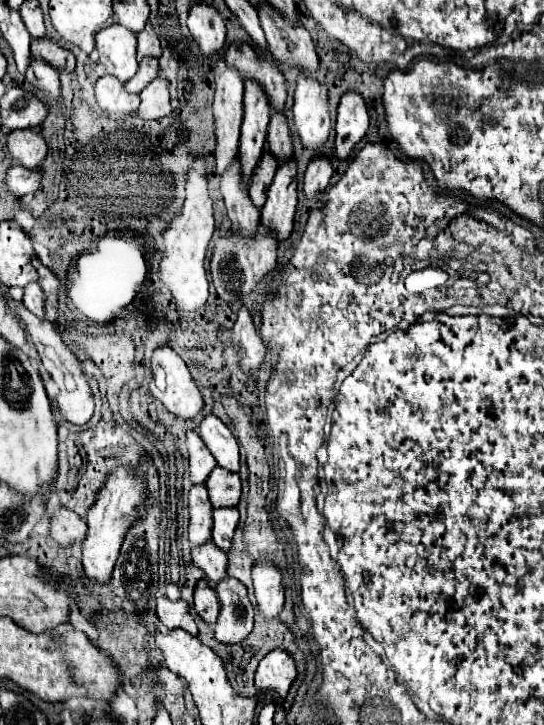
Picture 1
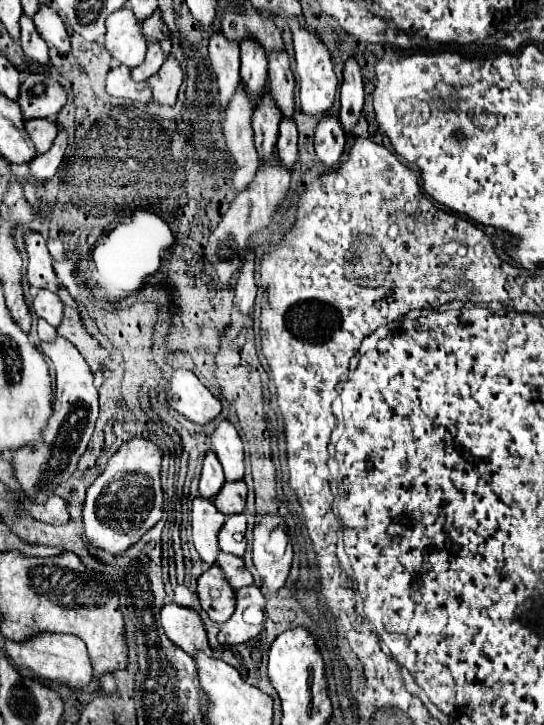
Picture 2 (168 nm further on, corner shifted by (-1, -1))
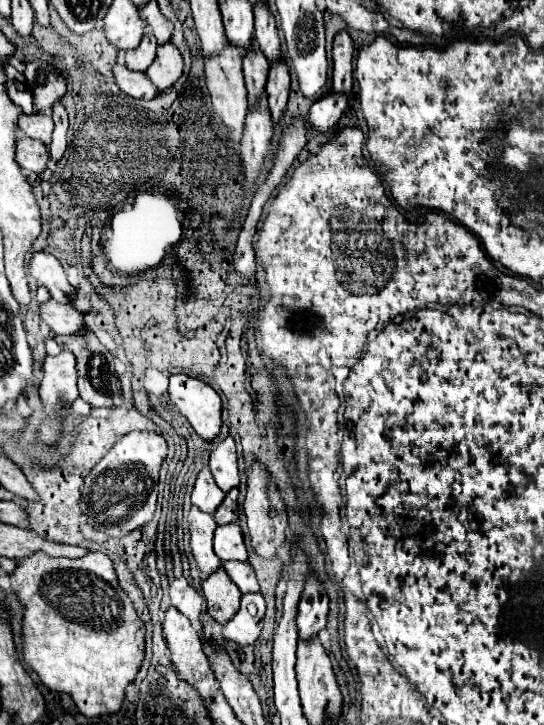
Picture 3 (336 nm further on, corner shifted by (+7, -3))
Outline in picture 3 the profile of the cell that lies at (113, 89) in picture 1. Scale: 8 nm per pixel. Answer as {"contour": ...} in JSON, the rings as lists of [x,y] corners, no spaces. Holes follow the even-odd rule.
{"contour":[[[115,64],[113,66],[113,76],[115,76],[115,82],[117,82],[119,90],[129,94],[131,98],[151,100],[159,94],[157,88],[147,80],[145,72],[131,72],[129,68],[125,68],[121,64]]]}

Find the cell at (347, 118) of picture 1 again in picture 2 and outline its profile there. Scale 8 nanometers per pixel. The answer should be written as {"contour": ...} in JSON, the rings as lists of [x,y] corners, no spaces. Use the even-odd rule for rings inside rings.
{"contour":[[[349,58],[343,68],[343,84],[341,84],[341,124],[347,134],[351,134],[353,126],[359,120],[361,108],[363,108],[363,78],[361,78],[361,66],[355,58]]]}

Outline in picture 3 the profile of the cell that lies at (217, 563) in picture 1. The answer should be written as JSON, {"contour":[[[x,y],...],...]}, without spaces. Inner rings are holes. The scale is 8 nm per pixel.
{"contour":[[[225,562],[223,568],[225,568],[225,572],[231,576],[231,580],[237,584],[237,588],[243,594],[259,592],[259,584],[257,584],[255,572],[249,566],[249,562]]]}

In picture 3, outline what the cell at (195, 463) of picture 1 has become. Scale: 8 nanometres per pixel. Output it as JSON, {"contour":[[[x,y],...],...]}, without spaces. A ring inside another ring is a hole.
{"contour":[[[205,466],[199,476],[197,476],[197,482],[195,482],[195,488],[193,488],[193,494],[191,494],[191,502],[203,510],[203,512],[215,512],[215,508],[223,502],[225,494],[219,492],[219,486],[215,484],[209,468]]]}

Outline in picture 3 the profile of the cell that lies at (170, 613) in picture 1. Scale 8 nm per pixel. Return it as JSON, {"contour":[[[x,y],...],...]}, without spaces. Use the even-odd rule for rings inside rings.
{"contour":[[[167,608],[163,620],[163,636],[167,640],[171,662],[179,678],[189,682],[203,696],[203,700],[209,702],[213,698],[215,674],[211,672],[207,656],[203,654],[197,632],[177,608]]]}

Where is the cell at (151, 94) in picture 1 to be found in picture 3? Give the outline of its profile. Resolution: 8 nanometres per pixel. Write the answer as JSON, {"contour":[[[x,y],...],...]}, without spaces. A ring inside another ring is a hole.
{"contour":[[[171,42],[159,46],[157,48],[157,58],[147,68],[145,74],[155,84],[155,88],[159,92],[169,90],[179,80],[179,76],[183,74],[183,58],[181,58],[179,50]]]}

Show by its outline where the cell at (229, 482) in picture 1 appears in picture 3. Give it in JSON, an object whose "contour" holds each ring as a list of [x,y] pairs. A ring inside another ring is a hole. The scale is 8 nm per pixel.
{"contour":[[[237,488],[225,494],[225,500],[219,504],[219,508],[213,514],[217,524],[231,524],[237,520],[237,494],[239,494]]]}

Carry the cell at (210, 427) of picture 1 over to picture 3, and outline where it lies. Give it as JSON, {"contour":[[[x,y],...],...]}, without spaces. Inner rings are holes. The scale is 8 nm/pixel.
{"contour":[[[225,436],[213,450],[209,460],[211,474],[217,482],[217,486],[223,492],[229,492],[239,484],[239,470],[237,470],[237,452],[235,452],[235,440],[231,436]]]}

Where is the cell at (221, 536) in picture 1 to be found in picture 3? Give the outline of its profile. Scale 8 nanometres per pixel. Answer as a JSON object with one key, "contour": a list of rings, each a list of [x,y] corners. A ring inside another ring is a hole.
{"contour":[[[237,522],[227,526],[217,526],[215,530],[215,554],[219,560],[247,560],[247,550],[243,544],[243,534]]]}

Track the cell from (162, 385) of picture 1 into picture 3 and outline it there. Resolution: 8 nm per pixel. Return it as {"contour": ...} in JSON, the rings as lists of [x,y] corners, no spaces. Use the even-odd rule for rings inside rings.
{"contour":[[[173,374],[169,384],[171,404],[189,420],[203,440],[213,440],[221,430],[221,398],[205,382],[187,374]]]}

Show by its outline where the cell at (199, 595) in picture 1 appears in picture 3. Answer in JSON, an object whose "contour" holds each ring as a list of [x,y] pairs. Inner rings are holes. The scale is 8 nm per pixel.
{"contour":[[[223,568],[203,580],[203,594],[207,598],[207,614],[219,624],[231,620],[239,610],[241,592]]]}

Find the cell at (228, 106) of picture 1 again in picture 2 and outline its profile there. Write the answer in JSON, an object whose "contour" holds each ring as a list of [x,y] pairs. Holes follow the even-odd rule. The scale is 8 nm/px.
{"contour":[[[221,30],[211,32],[209,36],[209,58],[217,76],[221,92],[221,116],[239,84],[239,44],[225,38]]]}

